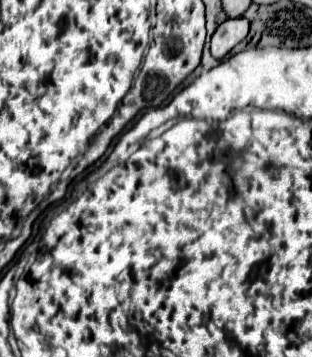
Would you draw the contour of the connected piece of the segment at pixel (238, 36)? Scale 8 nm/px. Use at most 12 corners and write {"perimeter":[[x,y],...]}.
{"perimeter":[[228,18],[210,42],[212,56],[222,60],[246,38],[250,22]]}

